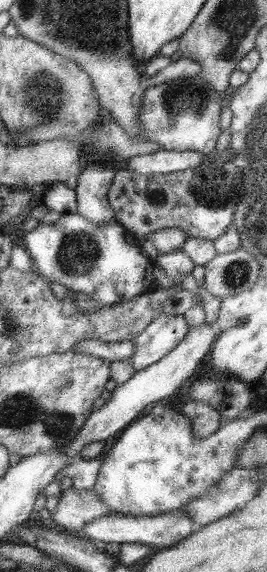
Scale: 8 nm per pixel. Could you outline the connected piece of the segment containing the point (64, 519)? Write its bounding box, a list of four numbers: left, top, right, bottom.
[50,488,120,533]

